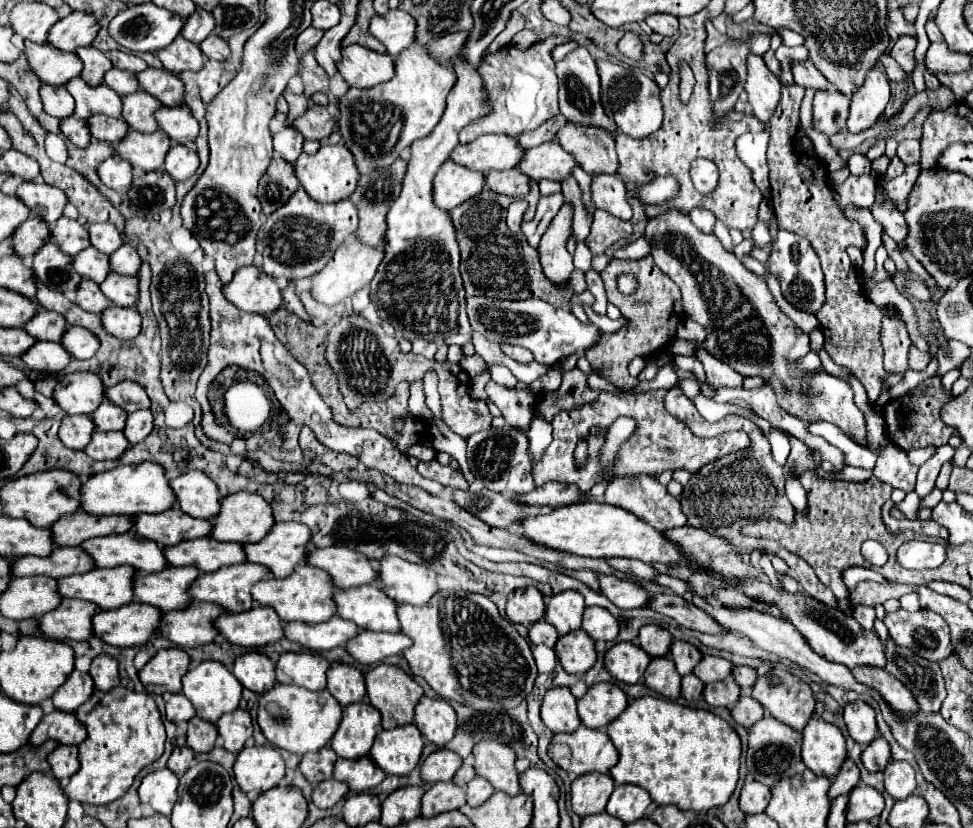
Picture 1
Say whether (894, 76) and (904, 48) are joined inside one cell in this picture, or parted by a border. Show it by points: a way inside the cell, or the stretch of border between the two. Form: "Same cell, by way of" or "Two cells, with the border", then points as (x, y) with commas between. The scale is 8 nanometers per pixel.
Two cells, with the border (889, 52), (890, 55), (901, 65), (901, 68), (908, 72), (909, 76)

